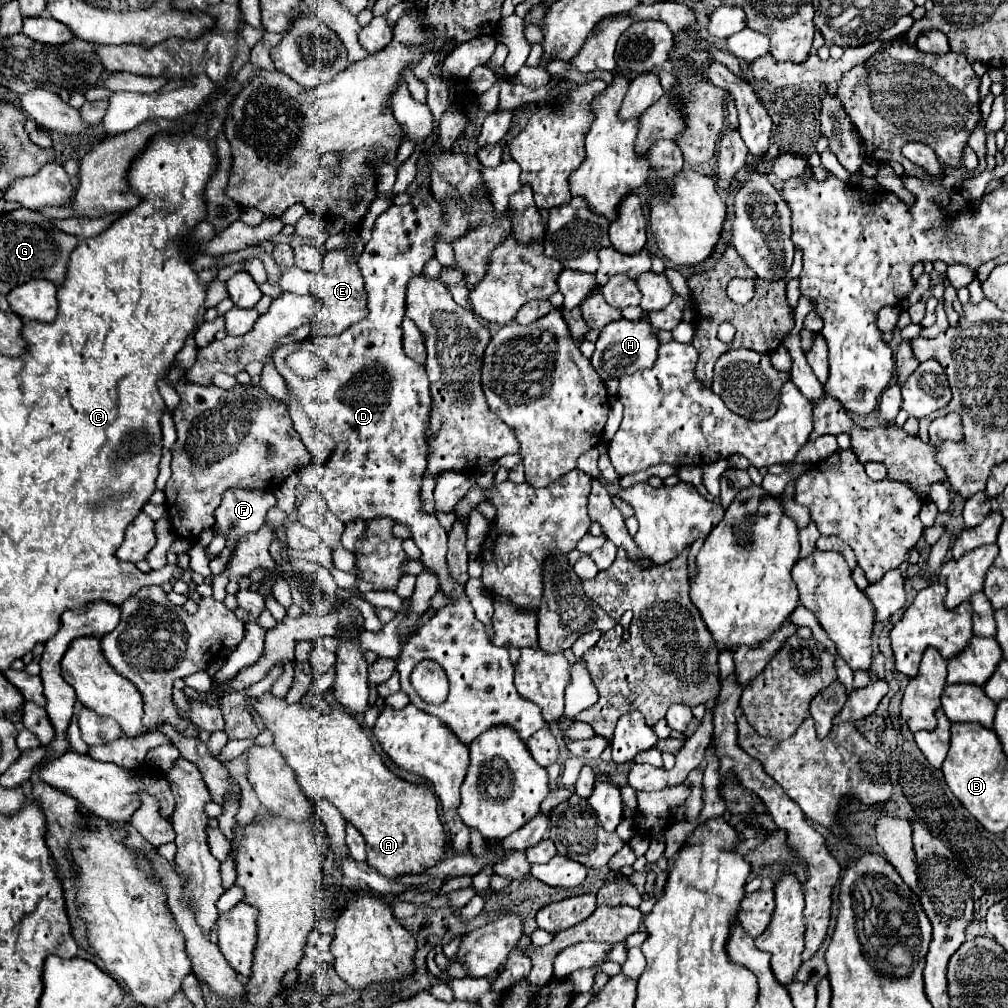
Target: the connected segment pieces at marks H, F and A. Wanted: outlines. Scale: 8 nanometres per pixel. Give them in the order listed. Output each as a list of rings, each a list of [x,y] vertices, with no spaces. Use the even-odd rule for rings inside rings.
[[[617,320],[607,324],[601,330],[601,336],[597,340],[597,348],[591,356],[591,364],[595,368],[595,372],[599,374],[599,378],[603,382],[609,382],[613,378],[621,378],[627,374],[635,374],[641,368],[651,368],[657,360],[657,348],[659,342],[653,334],[653,328],[649,326],[649,322],[639,320],[639,322],[631,322],[631,320]]]
[[[227,490],[223,494],[221,506],[215,510],[215,526],[213,526],[213,530],[227,538],[227,546],[223,548],[223,552],[217,558],[213,558],[209,562],[212,574],[218,575],[225,571],[231,556],[233,556],[233,552],[235,552],[237,542],[241,540],[241,536],[257,532],[263,526],[263,522],[265,522],[267,510],[273,504],[277,504],[277,498],[271,492],[267,492],[267,490]]]
[[[265,692],[257,702],[255,710],[263,716],[267,730],[273,732],[275,748],[281,750],[287,764],[293,768],[297,776],[297,784],[305,792],[309,800],[329,800],[339,808],[343,818],[363,834],[367,842],[367,864],[383,874],[389,880],[401,880],[403,876],[423,874],[433,868],[445,854],[445,832],[437,814],[437,798],[427,784],[413,784],[397,774],[393,774],[379,752],[375,752],[373,742],[353,718],[353,714],[345,710],[333,710],[329,714],[321,714],[315,708],[305,708],[299,702],[287,704],[283,698],[275,698]]]

